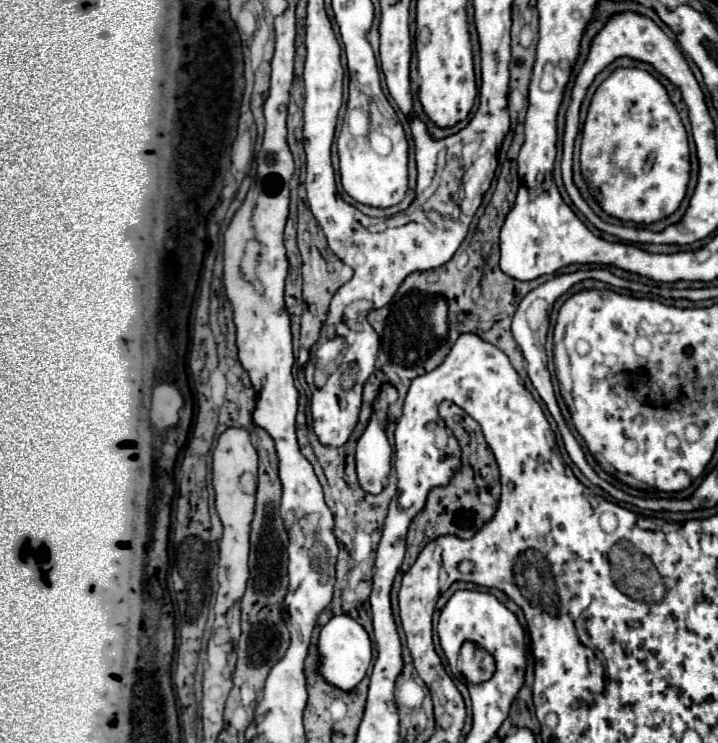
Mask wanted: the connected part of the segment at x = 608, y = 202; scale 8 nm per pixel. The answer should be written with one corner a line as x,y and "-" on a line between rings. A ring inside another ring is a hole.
618,68
610,74
592,98
580,150
582,176
592,190
602,194
602,210
636,224
652,224
670,216
684,200
690,178
688,162
686,130
666,88
640,68
-
646,148
654,152
648,162

